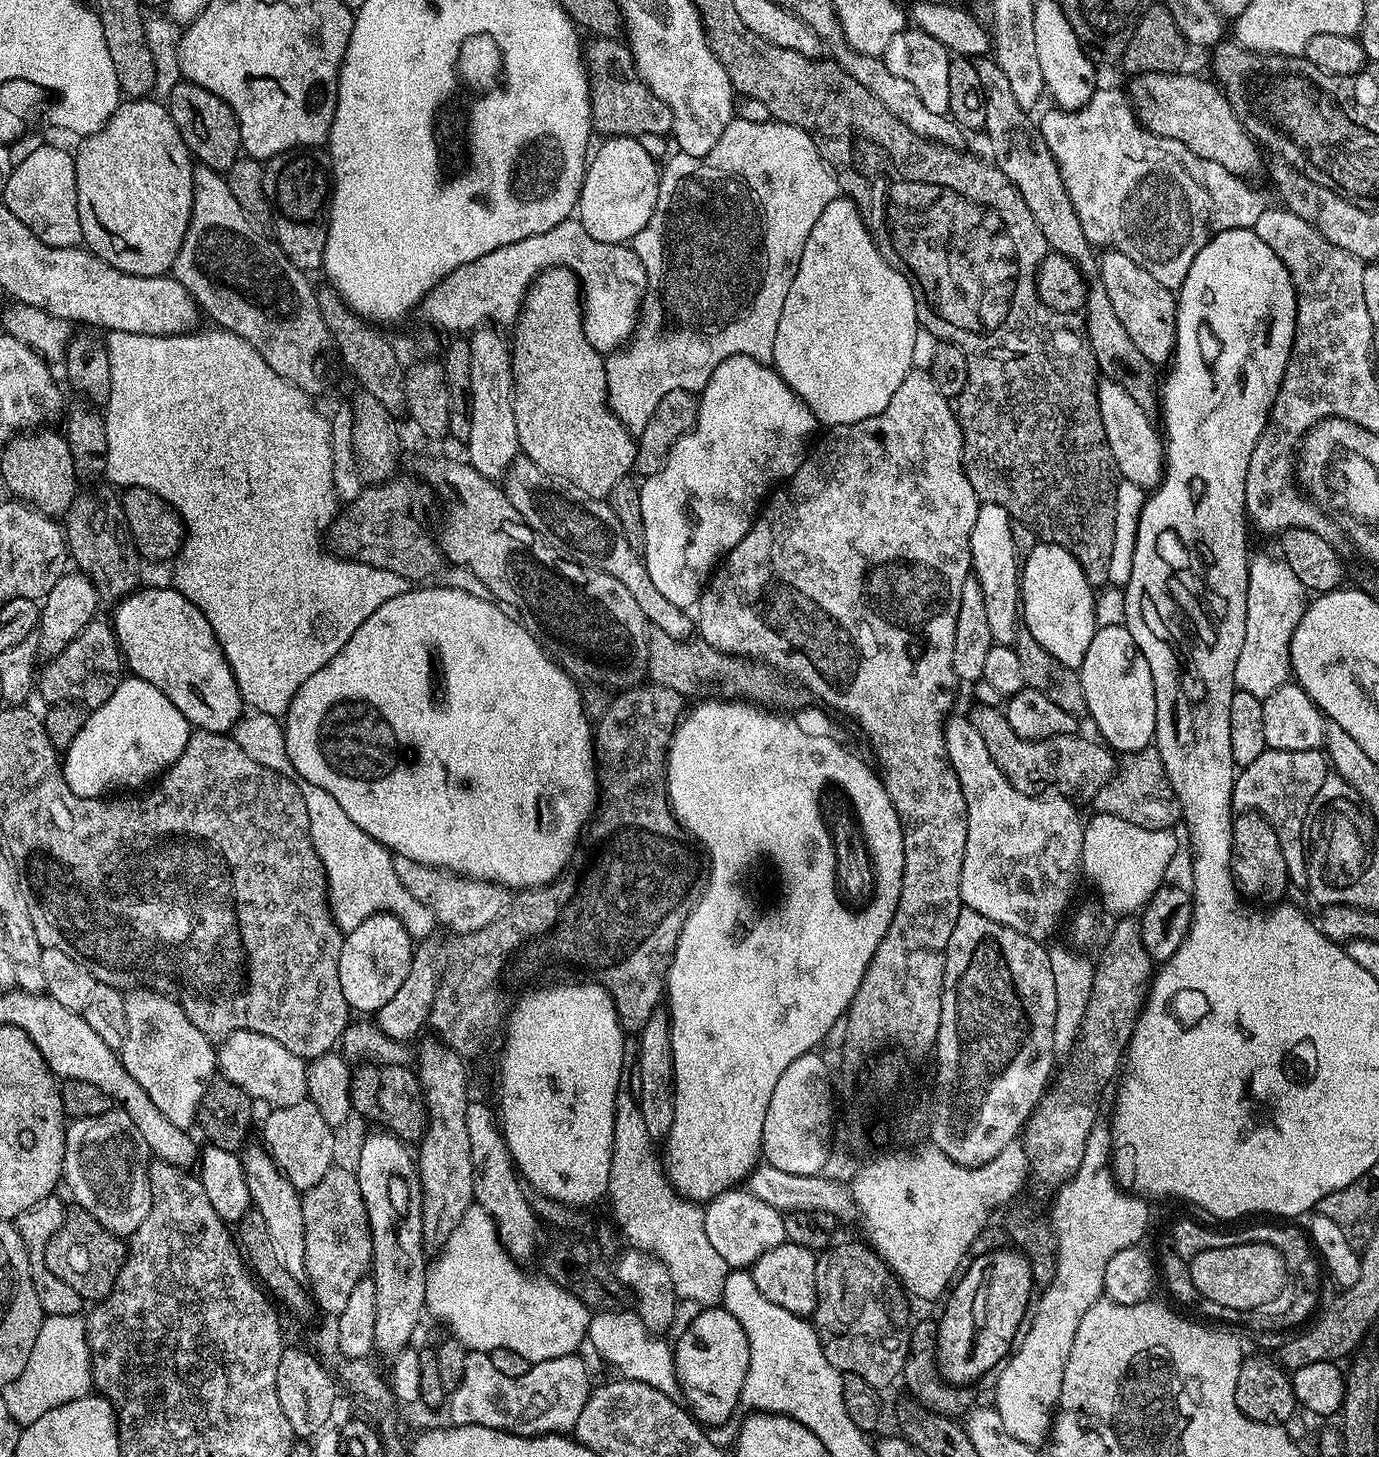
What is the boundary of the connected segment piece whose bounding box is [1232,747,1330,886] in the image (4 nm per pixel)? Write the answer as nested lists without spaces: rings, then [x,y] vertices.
[[[1265,747],[1262,754],[1258,754],[1258,758],[1254,758],[1254,762],[1250,762],[1250,766],[1239,769],[1236,773],[1236,781],[1234,782],[1234,790],[1232,791],[1232,807],[1237,813],[1257,812],[1259,816],[1264,816],[1266,822],[1270,822],[1270,826],[1274,828],[1274,834],[1278,834],[1278,842],[1282,846],[1282,854],[1286,858],[1286,866],[1288,867],[1288,878],[1293,885],[1307,885],[1308,882],[1308,853],[1306,851],[1306,825],[1308,823],[1308,807],[1310,802],[1314,802],[1314,794],[1318,794],[1318,790],[1322,790],[1322,782],[1326,782],[1326,778],[1330,774],[1330,765],[1327,755],[1321,749],[1314,750],[1274,750]]]

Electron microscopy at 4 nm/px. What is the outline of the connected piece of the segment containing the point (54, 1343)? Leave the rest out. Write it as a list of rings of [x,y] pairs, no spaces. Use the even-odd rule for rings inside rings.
[[[83,1315],[79,1316],[45,1316],[38,1330],[38,1338],[34,1341],[34,1350],[30,1350],[30,1362],[22,1369],[22,1374],[10,1382],[10,1386],[2,1389],[2,1399],[6,1402],[6,1410],[10,1410],[10,1418],[21,1426],[38,1422],[42,1414],[50,1414],[58,1406],[66,1406],[66,1402],[74,1402],[78,1398],[89,1395],[93,1391],[92,1355],[88,1349],[88,1325]]]

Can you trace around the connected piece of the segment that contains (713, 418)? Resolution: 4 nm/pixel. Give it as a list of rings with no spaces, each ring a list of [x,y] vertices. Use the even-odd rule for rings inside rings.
[[[731,356],[718,365],[714,374],[710,374],[710,382],[698,396],[695,424],[687,434],[678,438],[678,442],[674,442],[662,470],[658,470],[658,474],[647,477],[640,484],[642,526],[644,527],[642,559],[650,574],[650,582],[654,582],[658,594],[662,594],[662,598],[666,598],[666,602],[688,610],[691,609],[691,604],[693,607],[699,601],[700,593],[704,591],[714,569],[721,563],[722,558],[727,556],[734,546],[738,546],[738,542],[742,542],[742,538],[751,530],[752,522],[761,511],[762,501],[765,497],[781,482],[791,480],[793,474],[800,469],[805,456],[809,455],[810,445],[817,435],[816,428],[818,429],[818,421],[816,415],[810,410],[810,406],[806,406],[806,402],[802,402],[802,398],[798,398],[798,394],[794,394],[794,390],[790,390],[790,386],[786,386],[786,382],[778,375],[775,368],[769,366],[765,361],[755,360],[753,356]]]

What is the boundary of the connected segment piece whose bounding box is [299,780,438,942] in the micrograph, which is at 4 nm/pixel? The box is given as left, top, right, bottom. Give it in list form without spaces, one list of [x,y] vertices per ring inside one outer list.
[[[300,780],[299,786],[302,799],[306,801],[306,814],[310,817],[312,845],[328,879],[328,906],[341,932],[352,932],[376,912],[388,912],[398,917],[413,941],[429,939],[435,933],[432,931],[438,928],[434,914],[430,914],[430,910],[422,906],[422,902],[418,902],[406,886],[402,886],[394,872],[393,853],[380,841],[370,838],[370,834],[354,826],[346,810],[342,810],[342,806],[338,806],[326,790],[305,780]]]

